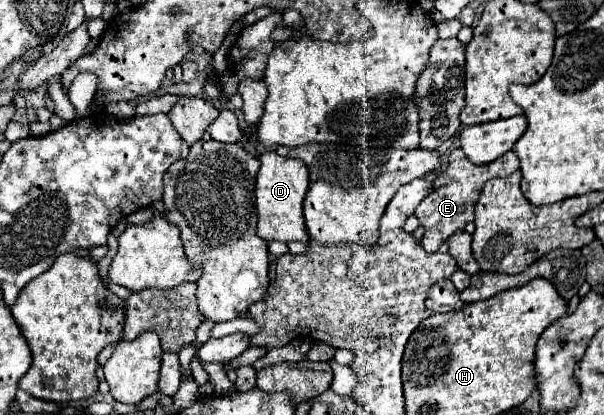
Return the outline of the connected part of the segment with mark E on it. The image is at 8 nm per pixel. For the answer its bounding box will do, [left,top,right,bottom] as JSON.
[416,150,520,252]

